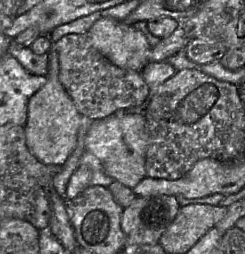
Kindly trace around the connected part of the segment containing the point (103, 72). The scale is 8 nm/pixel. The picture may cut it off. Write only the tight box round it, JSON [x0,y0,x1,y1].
[56,34,149,120]

